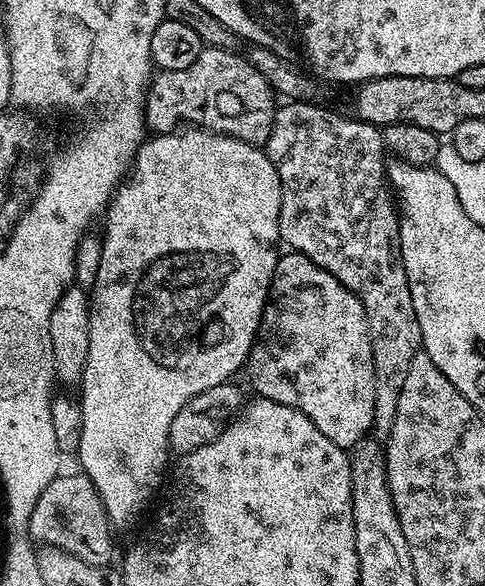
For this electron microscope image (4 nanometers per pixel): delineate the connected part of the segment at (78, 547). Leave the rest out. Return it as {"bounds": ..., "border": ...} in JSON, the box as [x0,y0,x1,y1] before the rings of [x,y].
{"bounds":[29,471,114,566],"border":[[[75,471],[65,477],[54,478],[44,491],[40,491],[40,499],[36,499],[36,507],[32,507],[29,536],[35,542],[54,546],[66,553],[79,557],[92,565],[109,566],[110,556],[114,553],[114,537],[108,515],[104,511],[104,503],[85,473]]]}

